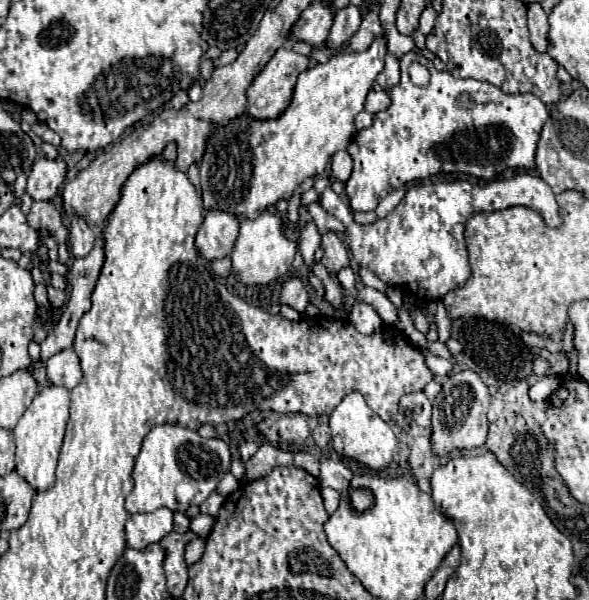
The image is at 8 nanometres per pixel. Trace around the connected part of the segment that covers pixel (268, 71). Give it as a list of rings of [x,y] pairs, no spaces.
[[[289,47],[277,49],[277,53],[271,57],[271,61],[263,67],[263,71],[255,77],[255,81],[247,89],[247,113],[257,121],[277,119],[279,115],[283,115],[283,111],[291,105],[295,79],[303,71],[307,71],[307,67],[309,67],[309,57],[307,55],[299,55],[299,53],[291,51]]]

